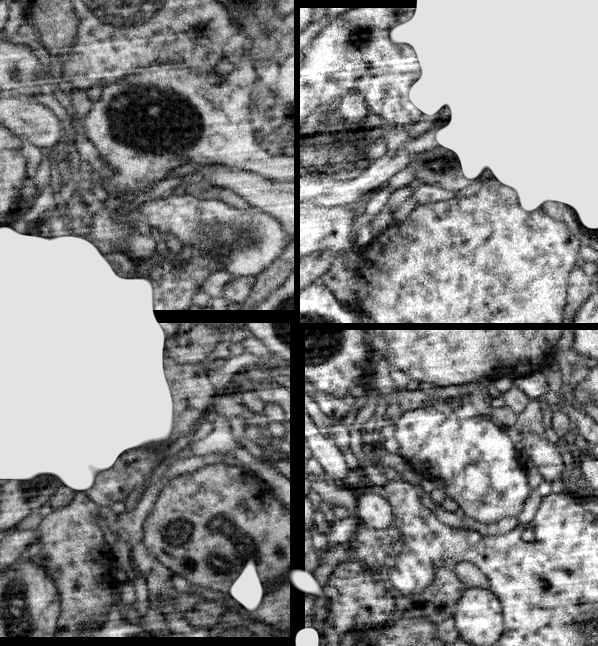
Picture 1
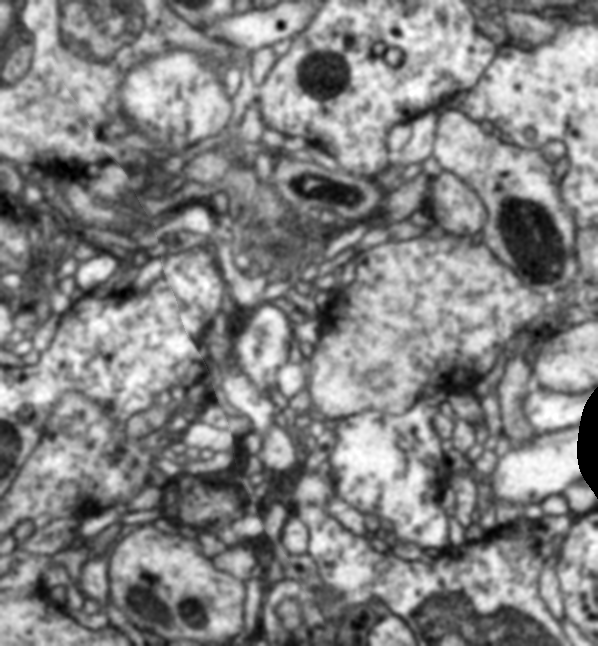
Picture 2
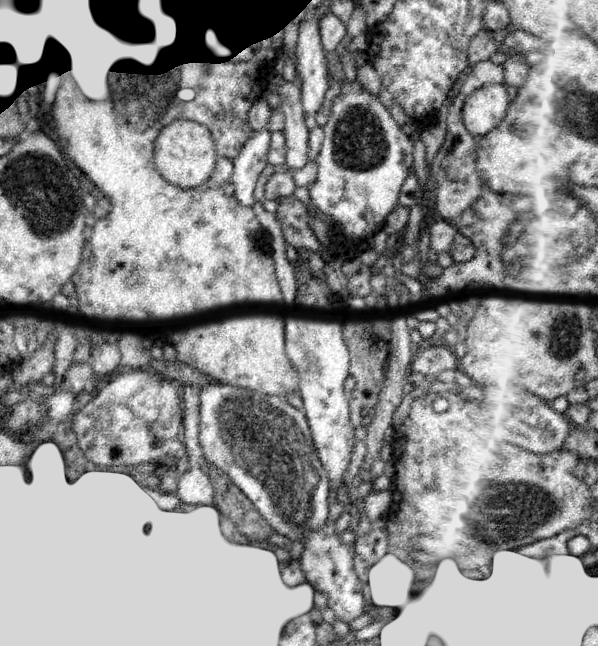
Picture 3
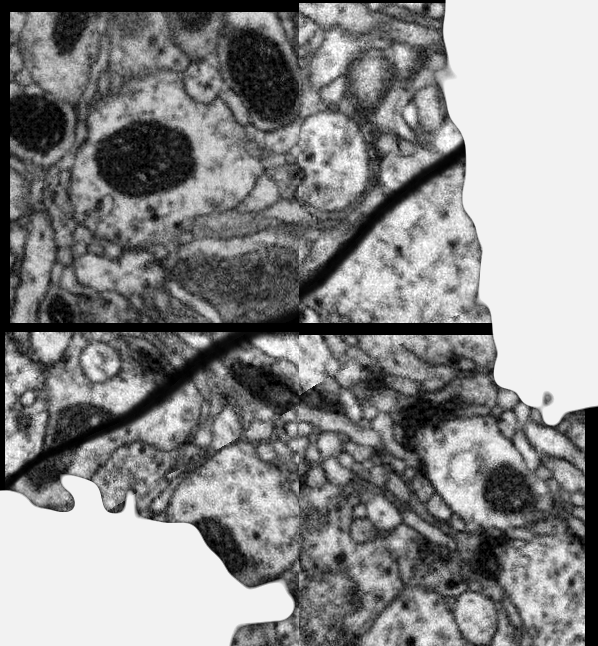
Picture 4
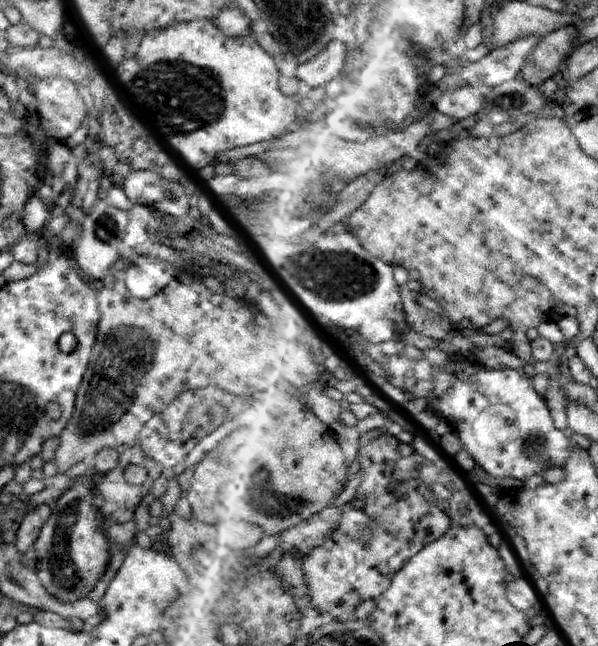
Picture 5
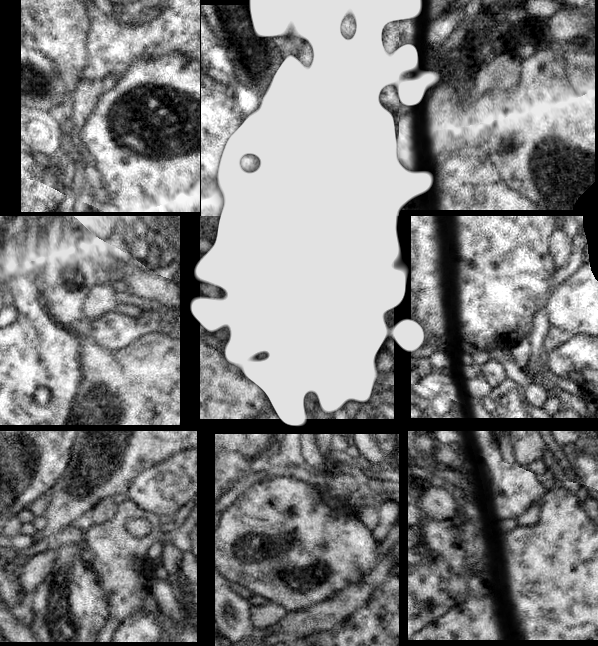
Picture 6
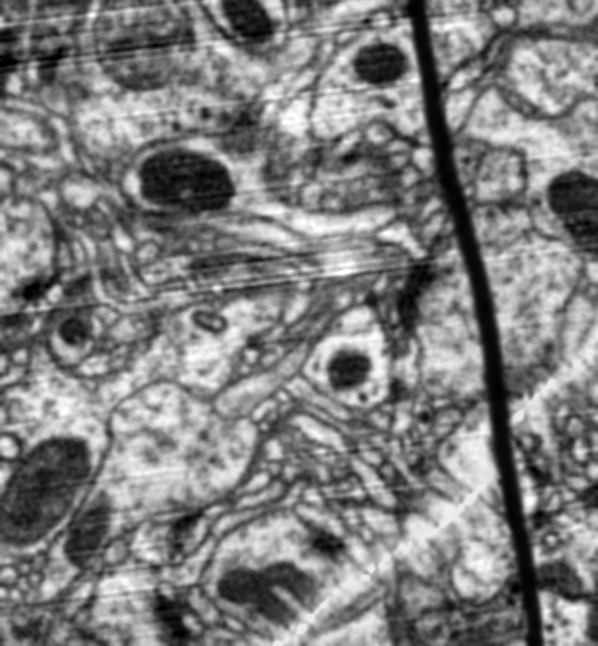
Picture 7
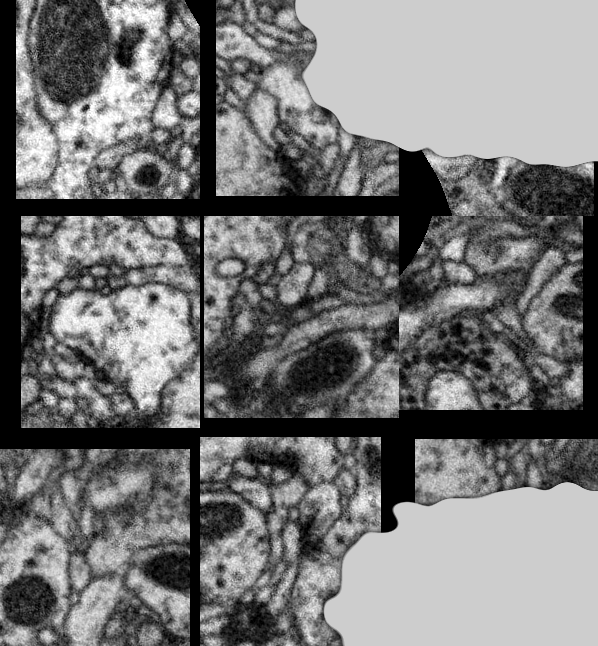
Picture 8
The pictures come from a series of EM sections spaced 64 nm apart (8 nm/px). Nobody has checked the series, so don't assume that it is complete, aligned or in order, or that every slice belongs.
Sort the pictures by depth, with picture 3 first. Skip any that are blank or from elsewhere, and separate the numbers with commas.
3, 4, 5, 6, 1, 7, 8, 2

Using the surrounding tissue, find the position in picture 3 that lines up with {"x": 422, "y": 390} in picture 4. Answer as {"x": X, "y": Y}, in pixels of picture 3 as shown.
{"x": 315, "y": 264}

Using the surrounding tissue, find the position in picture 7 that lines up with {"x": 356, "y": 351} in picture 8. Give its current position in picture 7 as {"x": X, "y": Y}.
{"x": 150, "y": 178}

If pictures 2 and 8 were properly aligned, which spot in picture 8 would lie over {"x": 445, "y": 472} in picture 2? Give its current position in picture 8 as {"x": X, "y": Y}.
{"x": 96, "y": 371}

